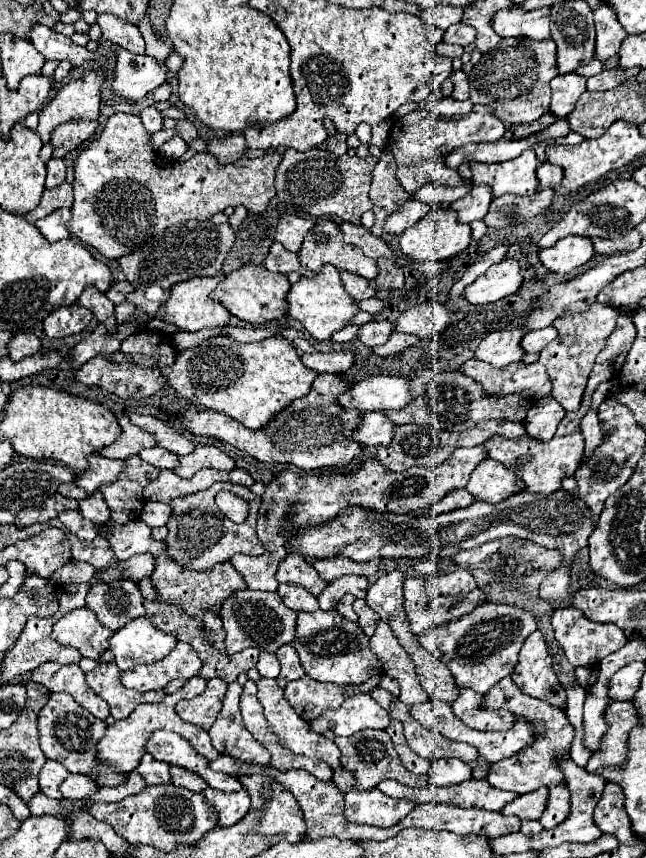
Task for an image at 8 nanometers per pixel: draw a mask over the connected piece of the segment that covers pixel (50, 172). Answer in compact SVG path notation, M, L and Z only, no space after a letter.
M51 158L47 162L47 180L45 180L45 186L53 188L53 186L59 186L63 180L65 180L65 164L63 164L63 160Z

